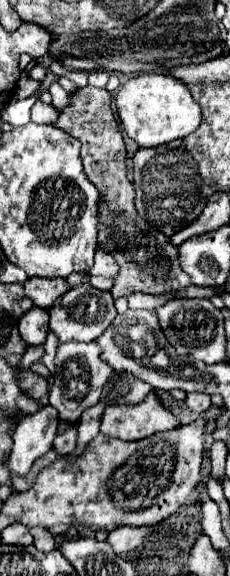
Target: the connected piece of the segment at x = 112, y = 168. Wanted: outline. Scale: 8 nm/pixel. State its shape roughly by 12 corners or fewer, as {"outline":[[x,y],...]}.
{"outline":[[77,88],[57,128],[99,190],[113,298],[191,286],[177,246],[135,210],[105,88]]}

